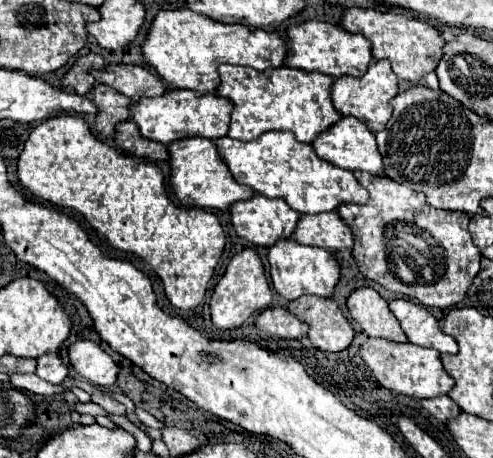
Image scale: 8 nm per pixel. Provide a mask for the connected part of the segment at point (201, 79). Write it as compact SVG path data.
M162 10L150 26L142 52L146 62L168 82L170 88L192 90L196 96L206 96L212 94L220 84L220 64L244 64L254 66L256 70L278 68L284 66L288 48L286 40L276 32L216 22L192 10Z

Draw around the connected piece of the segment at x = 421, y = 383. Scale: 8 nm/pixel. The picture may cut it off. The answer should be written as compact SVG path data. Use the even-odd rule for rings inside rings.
M368 338L360 346L360 356L366 366L374 372L374 378L388 390L406 394L412 398L436 398L444 396L454 388L454 378L444 370L440 352L414 346L414 344L396 344L384 338Z

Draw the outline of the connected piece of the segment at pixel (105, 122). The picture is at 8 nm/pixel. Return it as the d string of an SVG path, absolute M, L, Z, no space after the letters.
M98 84L94 102L100 110L96 116L96 132L104 138L112 138L116 134L116 124L130 120L130 106L134 104L134 100L122 96L110 86Z

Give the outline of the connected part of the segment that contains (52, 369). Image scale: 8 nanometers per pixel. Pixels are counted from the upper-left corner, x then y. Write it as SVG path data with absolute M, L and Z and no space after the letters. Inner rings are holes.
M44 354L38 358L38 372L36 374L50 384L62 384L70 376L70 370L60 360L58 354Z

